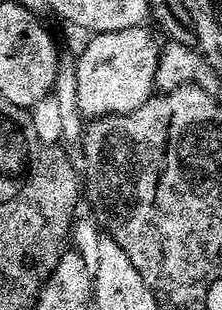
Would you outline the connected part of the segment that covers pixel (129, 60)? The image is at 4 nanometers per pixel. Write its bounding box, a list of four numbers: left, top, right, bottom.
[73,25,160,118]

